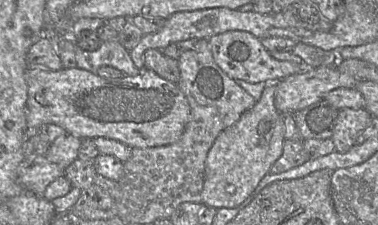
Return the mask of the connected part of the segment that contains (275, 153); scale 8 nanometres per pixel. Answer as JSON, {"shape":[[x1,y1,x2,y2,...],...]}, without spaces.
{"shape":[[276,82,269,83,261,98,244,112,239,120,222,131,210,148,206,163,202,203,219,208,238,207,255,190,262,178,270,173,284,145,283,115,274,103]]}

